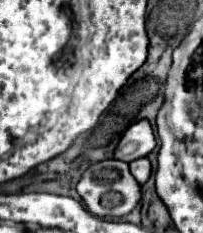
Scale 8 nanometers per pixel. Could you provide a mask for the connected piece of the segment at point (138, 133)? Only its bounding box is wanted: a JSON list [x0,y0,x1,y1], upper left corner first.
[113,119,155,163]

